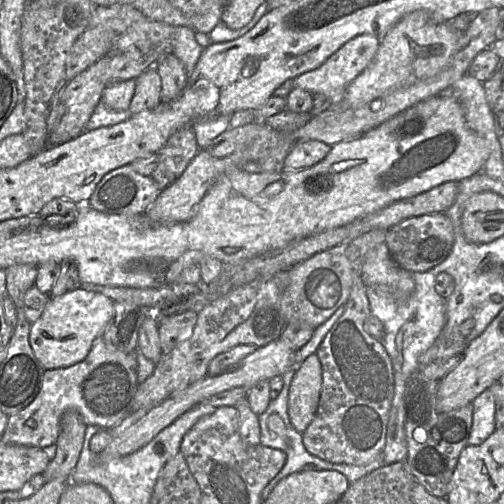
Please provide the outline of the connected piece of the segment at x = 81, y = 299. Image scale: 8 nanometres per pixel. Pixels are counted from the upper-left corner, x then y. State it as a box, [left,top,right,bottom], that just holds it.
[29,288,114,368]

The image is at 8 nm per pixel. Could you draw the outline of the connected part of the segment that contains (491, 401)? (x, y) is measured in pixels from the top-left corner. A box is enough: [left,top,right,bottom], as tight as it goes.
[468,389,496,445]

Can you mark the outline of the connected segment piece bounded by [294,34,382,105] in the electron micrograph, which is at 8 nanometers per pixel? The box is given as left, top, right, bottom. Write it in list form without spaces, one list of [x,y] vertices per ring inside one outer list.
[[[362,34],[352,38],[333,53],[320,67],[295,78],[294,88],[306,90],[311,94],[323,94],[330,104],[339,104],[343,100],[350,82],[373,61],[380,47],[381,39],[381,37],[372,34]]]

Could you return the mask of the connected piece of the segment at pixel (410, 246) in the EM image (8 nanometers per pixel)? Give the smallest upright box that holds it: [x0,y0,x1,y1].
[385,213,454,273]

